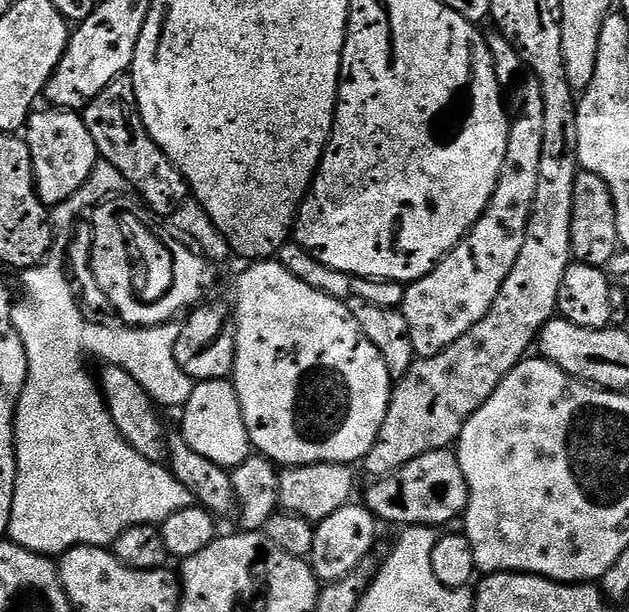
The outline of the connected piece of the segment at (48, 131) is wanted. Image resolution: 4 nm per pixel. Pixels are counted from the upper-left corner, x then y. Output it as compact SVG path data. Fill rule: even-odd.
M47 110L51 112L32 111L27 117L27 126L25 129L25 139L27 148L31 152L31 168L35 171L35 191L38 198L44 206L54 206L65 202L65 198L73 198L81 186L93 174L95 163L99 161L100 154L97 146L93 142L93 134L85 126L82 115L75 110Z

